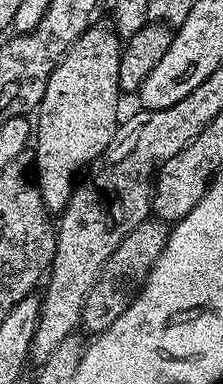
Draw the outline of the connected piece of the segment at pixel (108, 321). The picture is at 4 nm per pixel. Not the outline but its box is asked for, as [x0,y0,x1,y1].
[81,217,170,337]

